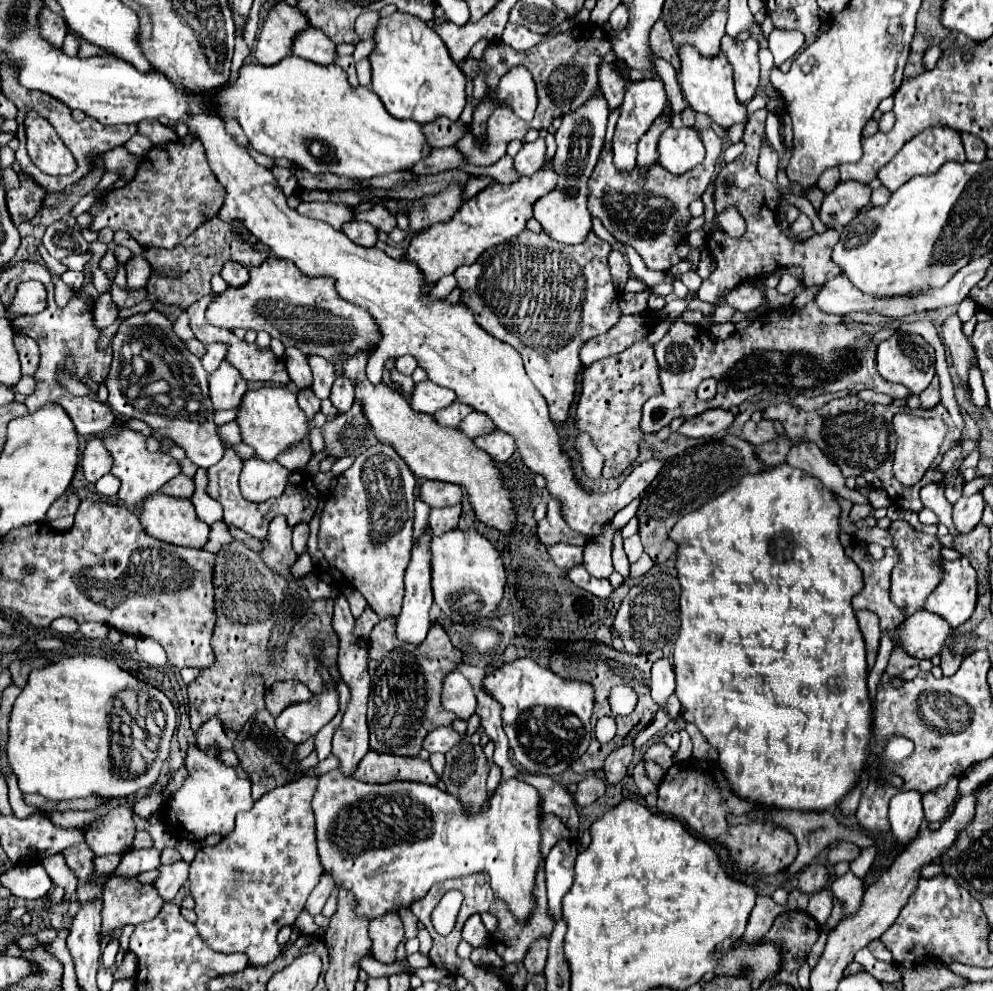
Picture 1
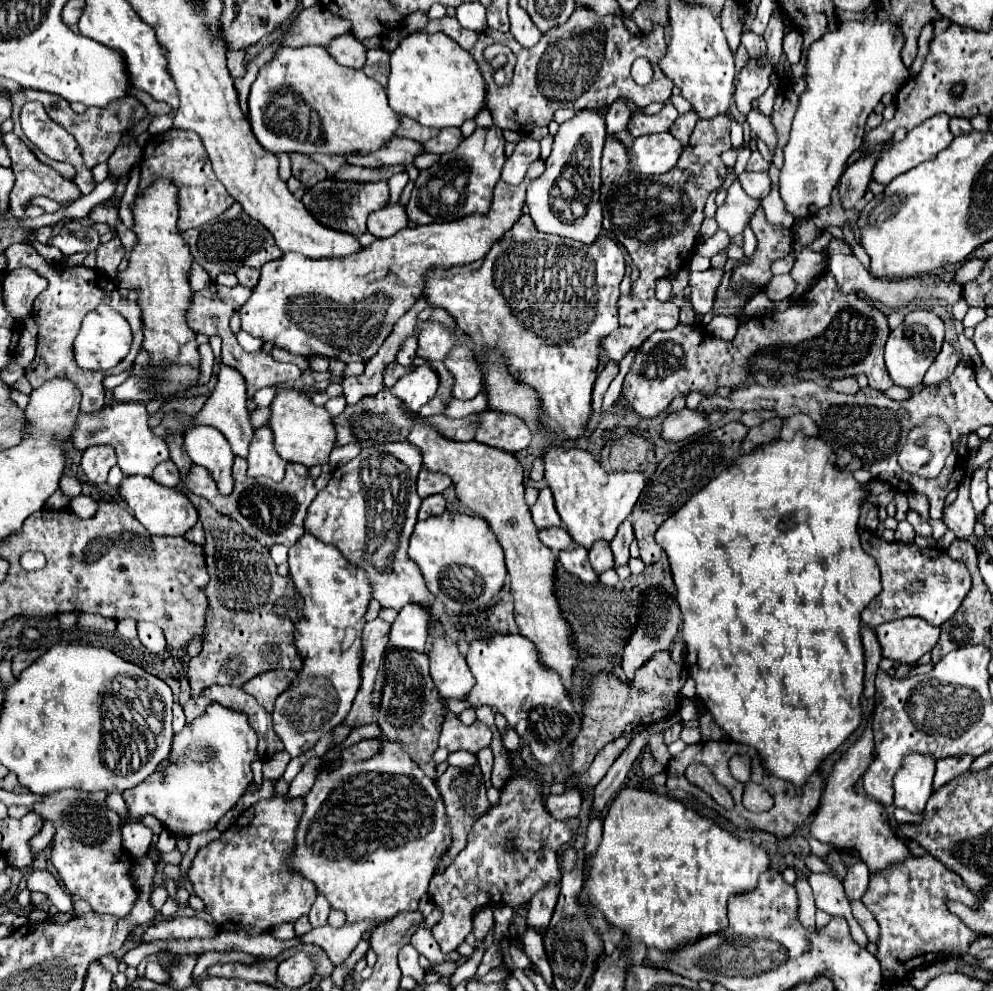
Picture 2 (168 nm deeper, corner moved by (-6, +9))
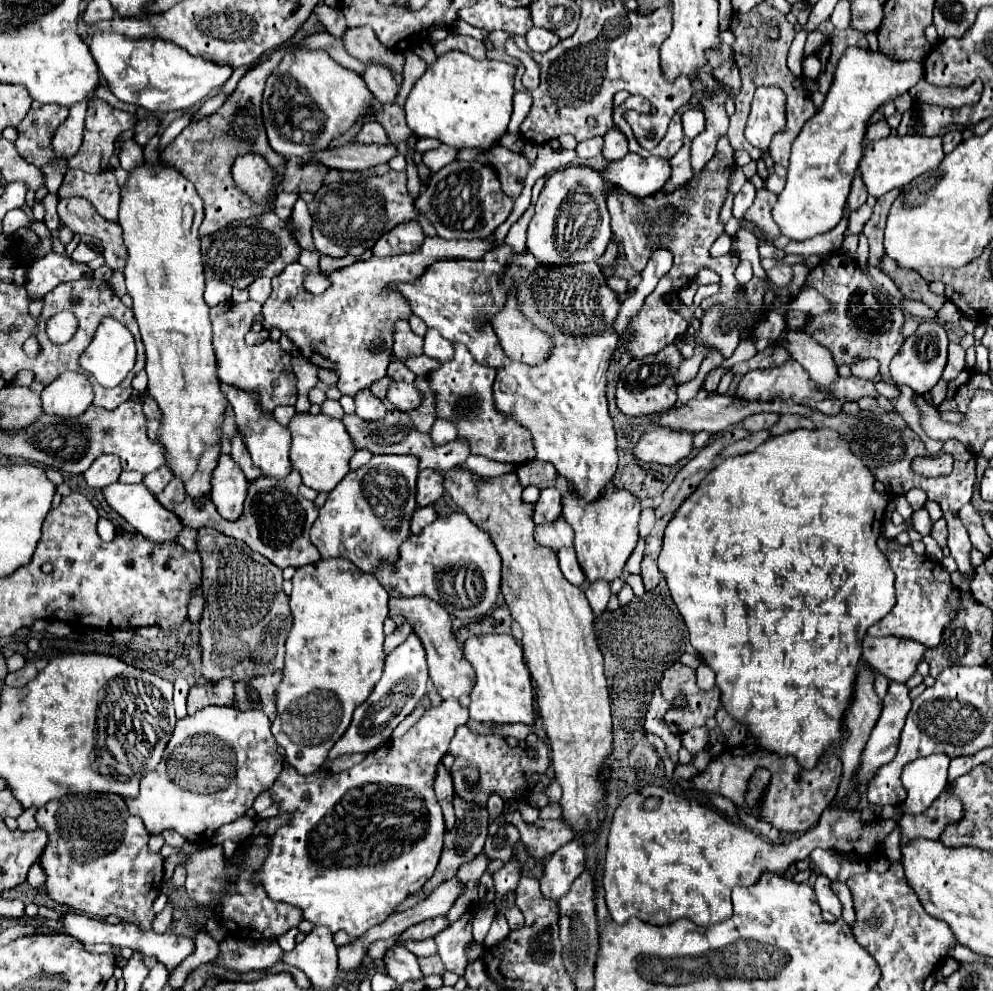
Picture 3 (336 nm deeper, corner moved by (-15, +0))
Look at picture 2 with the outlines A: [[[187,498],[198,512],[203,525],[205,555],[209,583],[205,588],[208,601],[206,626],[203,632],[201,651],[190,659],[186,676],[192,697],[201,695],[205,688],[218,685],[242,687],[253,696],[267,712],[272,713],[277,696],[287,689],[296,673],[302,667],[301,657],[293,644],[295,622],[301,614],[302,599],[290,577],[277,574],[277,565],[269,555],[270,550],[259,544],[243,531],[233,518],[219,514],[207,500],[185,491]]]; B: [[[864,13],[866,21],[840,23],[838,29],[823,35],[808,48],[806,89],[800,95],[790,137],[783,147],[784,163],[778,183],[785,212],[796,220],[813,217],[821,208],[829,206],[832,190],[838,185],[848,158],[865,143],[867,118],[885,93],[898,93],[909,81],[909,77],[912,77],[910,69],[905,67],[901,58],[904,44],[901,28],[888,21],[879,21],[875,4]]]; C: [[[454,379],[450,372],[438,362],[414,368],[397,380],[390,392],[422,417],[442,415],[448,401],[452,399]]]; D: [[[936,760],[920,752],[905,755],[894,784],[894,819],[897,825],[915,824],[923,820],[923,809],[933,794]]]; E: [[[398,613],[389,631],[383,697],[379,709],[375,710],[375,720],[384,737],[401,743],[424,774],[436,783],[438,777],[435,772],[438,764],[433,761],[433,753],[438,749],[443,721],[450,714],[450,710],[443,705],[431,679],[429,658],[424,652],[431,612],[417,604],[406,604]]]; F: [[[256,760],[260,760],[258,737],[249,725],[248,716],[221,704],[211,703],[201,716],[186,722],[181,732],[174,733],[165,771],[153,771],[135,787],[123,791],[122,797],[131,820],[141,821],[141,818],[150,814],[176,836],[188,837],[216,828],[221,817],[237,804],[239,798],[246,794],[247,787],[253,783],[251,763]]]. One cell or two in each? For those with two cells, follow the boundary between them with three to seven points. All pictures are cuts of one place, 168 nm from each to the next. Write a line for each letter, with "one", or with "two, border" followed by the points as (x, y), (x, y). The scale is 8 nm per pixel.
A: two, border (295, 670), (291, 668), (278, 668), (262, 671), (251, 677), (241, 686)
B: one
C: two, border (426, 365), (436, 374), (438, 386), (434, 395), (418, 412)
D: two, border (896, 807), (902, 807), (913, 813), (921, 813)
E: two, border (387, 652), (400, 648), (424, 652)
F: one

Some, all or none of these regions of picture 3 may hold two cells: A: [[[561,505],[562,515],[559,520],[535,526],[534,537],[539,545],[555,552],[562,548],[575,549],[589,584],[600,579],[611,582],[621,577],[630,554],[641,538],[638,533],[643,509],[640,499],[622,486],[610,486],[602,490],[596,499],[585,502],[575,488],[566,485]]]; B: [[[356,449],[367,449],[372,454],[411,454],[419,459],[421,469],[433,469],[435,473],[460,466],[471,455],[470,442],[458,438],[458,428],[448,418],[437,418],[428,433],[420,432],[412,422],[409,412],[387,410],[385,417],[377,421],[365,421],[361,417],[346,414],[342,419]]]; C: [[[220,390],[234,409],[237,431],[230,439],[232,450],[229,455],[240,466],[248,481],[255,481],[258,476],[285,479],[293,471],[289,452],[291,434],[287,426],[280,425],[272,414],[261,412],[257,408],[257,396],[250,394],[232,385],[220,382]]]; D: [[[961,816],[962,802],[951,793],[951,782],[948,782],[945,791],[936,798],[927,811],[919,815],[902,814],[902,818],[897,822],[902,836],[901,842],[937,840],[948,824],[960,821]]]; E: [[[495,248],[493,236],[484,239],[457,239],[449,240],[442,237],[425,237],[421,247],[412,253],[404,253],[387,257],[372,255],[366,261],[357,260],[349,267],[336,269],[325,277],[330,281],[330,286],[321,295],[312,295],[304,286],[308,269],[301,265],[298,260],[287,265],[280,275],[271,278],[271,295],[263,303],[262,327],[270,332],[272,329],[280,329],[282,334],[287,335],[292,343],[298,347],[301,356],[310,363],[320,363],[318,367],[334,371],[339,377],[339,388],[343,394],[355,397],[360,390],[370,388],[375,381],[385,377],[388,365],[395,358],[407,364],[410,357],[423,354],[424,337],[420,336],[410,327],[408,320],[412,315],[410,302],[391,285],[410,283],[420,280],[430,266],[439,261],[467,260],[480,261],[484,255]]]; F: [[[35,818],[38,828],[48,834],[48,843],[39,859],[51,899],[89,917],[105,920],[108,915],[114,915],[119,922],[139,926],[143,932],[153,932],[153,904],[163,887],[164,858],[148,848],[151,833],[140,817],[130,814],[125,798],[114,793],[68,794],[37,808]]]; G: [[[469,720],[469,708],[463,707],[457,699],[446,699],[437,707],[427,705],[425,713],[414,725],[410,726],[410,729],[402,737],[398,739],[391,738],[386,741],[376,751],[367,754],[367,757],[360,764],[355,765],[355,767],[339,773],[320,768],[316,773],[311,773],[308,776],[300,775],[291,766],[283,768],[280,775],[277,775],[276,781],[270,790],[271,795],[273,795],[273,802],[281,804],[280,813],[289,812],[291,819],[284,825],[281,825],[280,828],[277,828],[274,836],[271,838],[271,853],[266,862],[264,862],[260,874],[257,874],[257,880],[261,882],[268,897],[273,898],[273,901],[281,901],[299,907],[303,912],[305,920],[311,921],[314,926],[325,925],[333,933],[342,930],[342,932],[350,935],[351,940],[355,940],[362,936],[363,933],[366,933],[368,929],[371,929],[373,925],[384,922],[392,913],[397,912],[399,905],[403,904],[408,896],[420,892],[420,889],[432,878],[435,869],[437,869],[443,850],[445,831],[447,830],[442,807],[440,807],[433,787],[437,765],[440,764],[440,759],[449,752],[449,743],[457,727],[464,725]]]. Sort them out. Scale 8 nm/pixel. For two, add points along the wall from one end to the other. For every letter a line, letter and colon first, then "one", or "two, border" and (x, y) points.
A: two, border (561, 515), (574, 533), (573, 547)
B: two, border (429, 432), (429, 436), (435, 443), (448, 442), (457, 438)
C: two, border (238, 430), (243, 435), (243, 443), (252, 462), (262, 475)
D: one
E: two, border (407, 321), (400, 319), (395, 324), (392, 340), (394, 358)
F: one
G: one

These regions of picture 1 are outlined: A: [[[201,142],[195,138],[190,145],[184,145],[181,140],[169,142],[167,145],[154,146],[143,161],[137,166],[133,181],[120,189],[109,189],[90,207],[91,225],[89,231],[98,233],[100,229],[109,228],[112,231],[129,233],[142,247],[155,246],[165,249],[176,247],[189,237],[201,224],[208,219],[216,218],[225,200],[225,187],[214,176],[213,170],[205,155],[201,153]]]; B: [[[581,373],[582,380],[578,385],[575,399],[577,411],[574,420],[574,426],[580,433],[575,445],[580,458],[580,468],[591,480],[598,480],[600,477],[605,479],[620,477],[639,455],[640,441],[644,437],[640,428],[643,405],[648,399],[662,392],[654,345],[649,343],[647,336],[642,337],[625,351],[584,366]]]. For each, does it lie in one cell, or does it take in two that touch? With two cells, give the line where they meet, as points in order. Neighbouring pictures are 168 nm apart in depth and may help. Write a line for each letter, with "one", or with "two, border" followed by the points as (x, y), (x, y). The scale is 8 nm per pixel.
A: one
B: two, border (580, 434), (586, 433), (590, 437), (592, 444), (600, 452), (603, 458), (602, 476)

